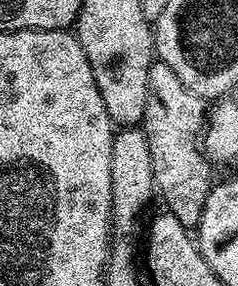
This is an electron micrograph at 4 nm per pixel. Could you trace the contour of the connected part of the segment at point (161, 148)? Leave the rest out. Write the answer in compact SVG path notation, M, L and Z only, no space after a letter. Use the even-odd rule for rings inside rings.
M155 61L149 69L149 85L141 130L149 141L149 161L153 161L155 191L163 198L166 214L177 217L188 229L198 228L201 209L213 186L213 164L203 154L201 132L209 114L208 100L202 99L193 89L185 89L181 77L169 65Z

